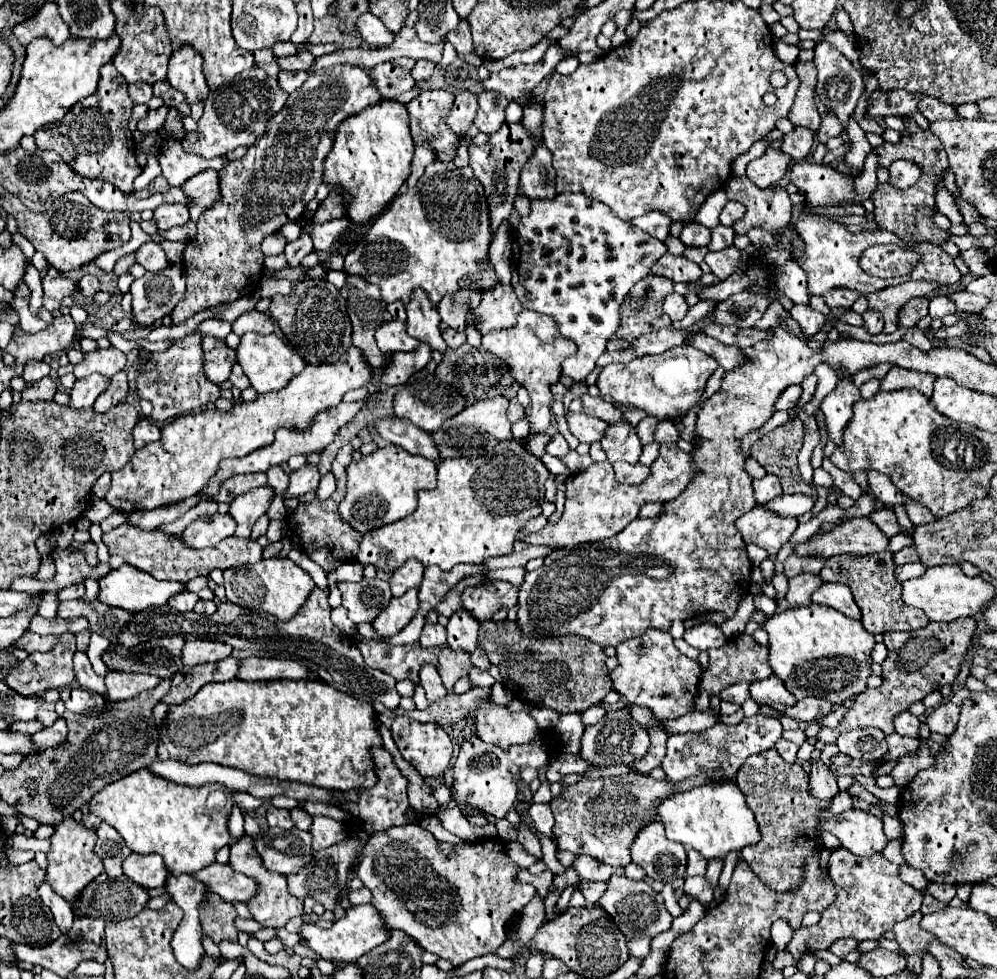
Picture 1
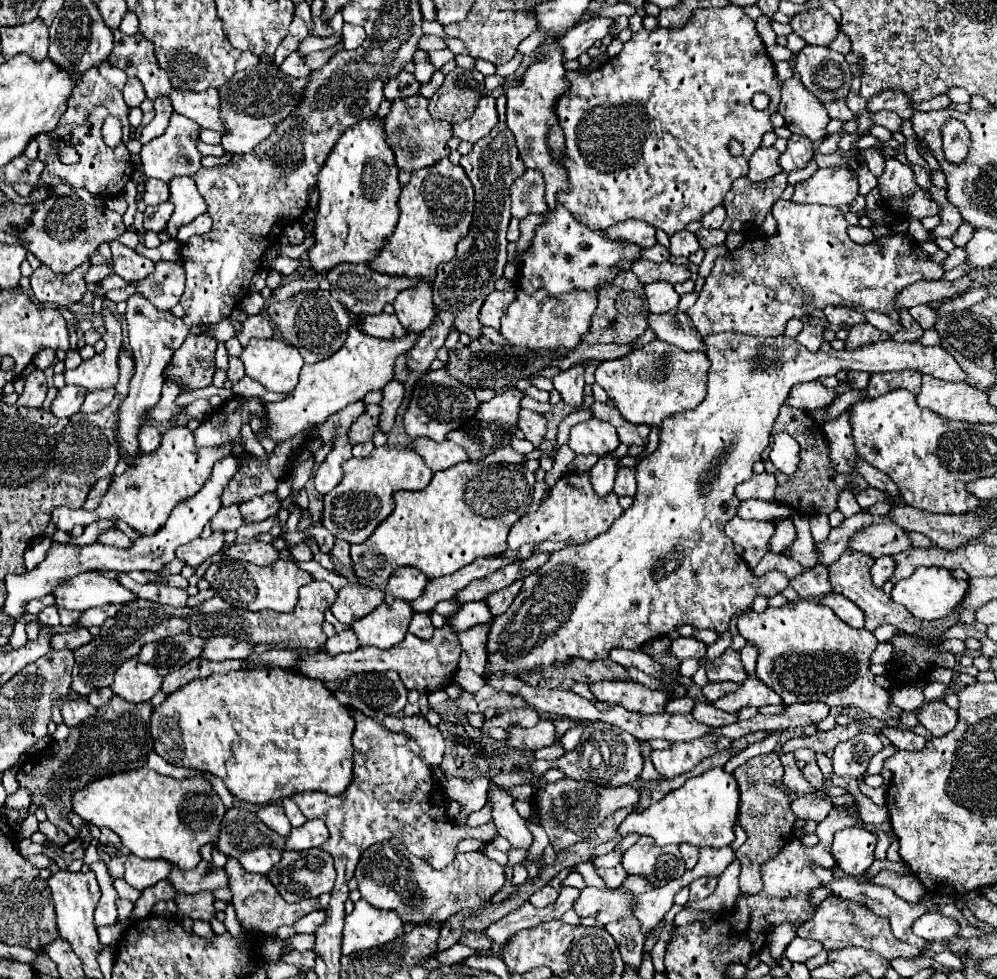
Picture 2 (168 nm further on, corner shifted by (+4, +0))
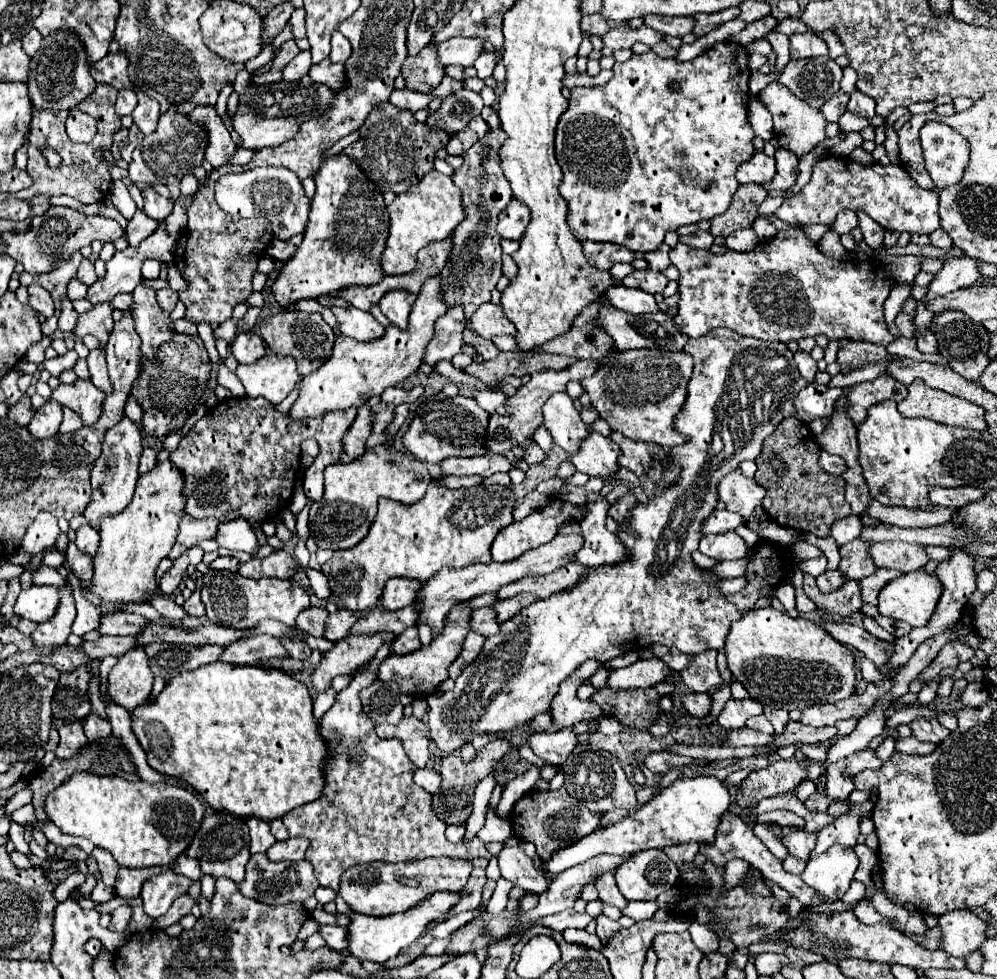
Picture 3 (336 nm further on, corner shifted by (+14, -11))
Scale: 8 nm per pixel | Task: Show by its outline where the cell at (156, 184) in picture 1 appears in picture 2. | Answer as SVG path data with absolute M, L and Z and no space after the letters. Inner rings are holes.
M146 179L144 183L144 203L146 205L160 205L164 201L168 201L170 197L170 189L168 189L168 183L164 181L156 181L156 179Z

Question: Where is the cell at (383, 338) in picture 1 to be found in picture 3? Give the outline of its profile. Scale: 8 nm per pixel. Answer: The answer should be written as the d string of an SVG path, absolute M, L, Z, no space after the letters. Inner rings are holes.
M330 306L330 310L336 316L338 328L344 336L350 336L360 342L370 342L384 334L384 326L376 322L376 318L370 312L340 306Z

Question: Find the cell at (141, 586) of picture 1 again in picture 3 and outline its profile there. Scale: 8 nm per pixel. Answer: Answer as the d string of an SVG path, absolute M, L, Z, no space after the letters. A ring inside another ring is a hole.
M32 586L22 590L14 604L14 614L32 622L50 620L58 606L58 588L54 586Z

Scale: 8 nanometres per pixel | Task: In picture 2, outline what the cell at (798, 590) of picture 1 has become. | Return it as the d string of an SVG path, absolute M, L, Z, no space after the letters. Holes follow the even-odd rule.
M816 565L814 569L804 569L804 573L790 579L790 587L802 597L802 599L816 599L824 597L832 591L828 585L828 569L822 565Z

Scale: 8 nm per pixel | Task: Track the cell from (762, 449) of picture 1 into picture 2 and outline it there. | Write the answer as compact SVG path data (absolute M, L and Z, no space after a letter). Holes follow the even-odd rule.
M782 405L780 415L774 423L774 433L778 433L778 431L784 431L784 433L792 435L800 443L800 465L798 465L794 475L782 475L774 469L772 461L768 459L768 451L764 451L762 463L764 463L768 473L776 475L776 481L778 481L776 501L780 501L784 505L792 505L792 507L796 507L796 511L806 513L806 515L824 513L824 511L830 513L830 511L836 509L838 493L848 489L846 483L852 483L856 487L856 489L852 489L852 493L858 493L860 489L868 487L868 483L864 479L860 479L860 475L840 475L832 469L830 459L828 459L828 443L824 439L822 427L808 413L804 413L800 409L794 409L794 407L788 407L788 405Z

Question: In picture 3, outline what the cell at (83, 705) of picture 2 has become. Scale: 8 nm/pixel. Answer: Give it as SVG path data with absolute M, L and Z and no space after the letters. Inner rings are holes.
M80 722L66 724L58 732L60 732L60 744L56 748L56 758L60 758L60 760L72 758L74 754L78 754L88 744L84 728L82 728Z

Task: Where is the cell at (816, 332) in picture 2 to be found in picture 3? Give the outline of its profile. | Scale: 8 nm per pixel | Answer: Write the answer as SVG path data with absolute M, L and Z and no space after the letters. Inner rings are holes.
M798 350L798 352L794 354L794 360L796 360L796 364L798 364L800 374L802 374L808 382L814 382L814 376L816 376L816 372L818 372L818 366L816 366L816 362L812 360L812 356L810 356L808 352Z

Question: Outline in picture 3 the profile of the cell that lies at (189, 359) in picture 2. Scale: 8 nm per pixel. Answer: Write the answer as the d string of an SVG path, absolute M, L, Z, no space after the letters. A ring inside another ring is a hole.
M174 332L172 340L164 342L158 348L158 356L144 364L144 370L138 374L130 388L130 396L134 396L144 410L144 432L156 438L164 438L168 434L178 432L184 426L184 422L194 414L196 406L202 402L210 376L212 362L200 336Z

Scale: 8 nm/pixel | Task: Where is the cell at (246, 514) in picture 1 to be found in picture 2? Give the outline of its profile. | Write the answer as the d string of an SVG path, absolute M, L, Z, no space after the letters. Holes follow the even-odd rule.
M240 505L222 507L210 521L212 531L236 531L240 525L244 525L244 517L240 513Z

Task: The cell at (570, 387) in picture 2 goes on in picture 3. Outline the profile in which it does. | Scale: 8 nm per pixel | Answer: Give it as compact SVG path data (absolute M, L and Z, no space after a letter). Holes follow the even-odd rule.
M554 394L544 404L544 426L552 434L554 442L566 450L568 454L574 454L580 450L580 444L590 434L588 426L582 422L580 412L574 408L568 394Z

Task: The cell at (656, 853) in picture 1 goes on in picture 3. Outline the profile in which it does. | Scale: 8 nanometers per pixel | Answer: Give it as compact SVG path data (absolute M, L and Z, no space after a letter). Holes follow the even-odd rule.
M662 850L636 852L616 872L616 882L626 900L656 900L678 882L676 864Z

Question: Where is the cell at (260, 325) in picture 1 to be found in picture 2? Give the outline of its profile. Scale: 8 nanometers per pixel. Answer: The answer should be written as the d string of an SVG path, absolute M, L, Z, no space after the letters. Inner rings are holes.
M258 313L258 315L250 315L246 321L242 321L242 329L236 333L236 337L242 343L242 347L246 347L252 337L270 339L272 333L274 333L274 329L272 329L270 321Z

